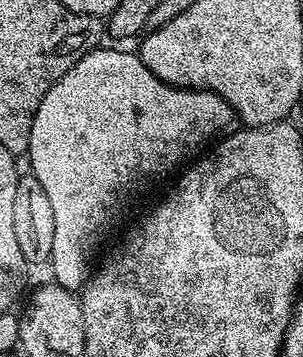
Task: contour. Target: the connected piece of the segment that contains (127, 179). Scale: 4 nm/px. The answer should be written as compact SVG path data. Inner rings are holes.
M97 49L86 57L82 57L82 61L73 65L52 86L50 93L46 93L46 97L42 97L42 105L38 105L38 113L34 117L34 129L30 129L30 145L26 152L26 159L32 162L30 173L38 179L42 188L46 189L47 200L50 201L51 211L54 212L54 247L50 260L51 278L58 286L65 287L66 290L73 293L79 292L88 282L90 278L88 262L91 261L92 254L99 249L100 242L103 241L104 234L107 233L108 226L111 225L112 218L116 215L116 206L119 205L120 198L131 187L136 187L139 183L146 182L147 179L156 179L159 175L168 175L171 171L177 170L176 172L179 172L189 161L195 160L201 153L207 152L217 141L224 139L227 135L233 135L242 127L240 114L222 97L218 97L209 91L194 91L190 87L171 87L169 83L164 83L158 77L154 77L154 73L150 73L150 69L146 69L146 65L140 60L139 54L132 52L131 55L128 51L104 50Z

